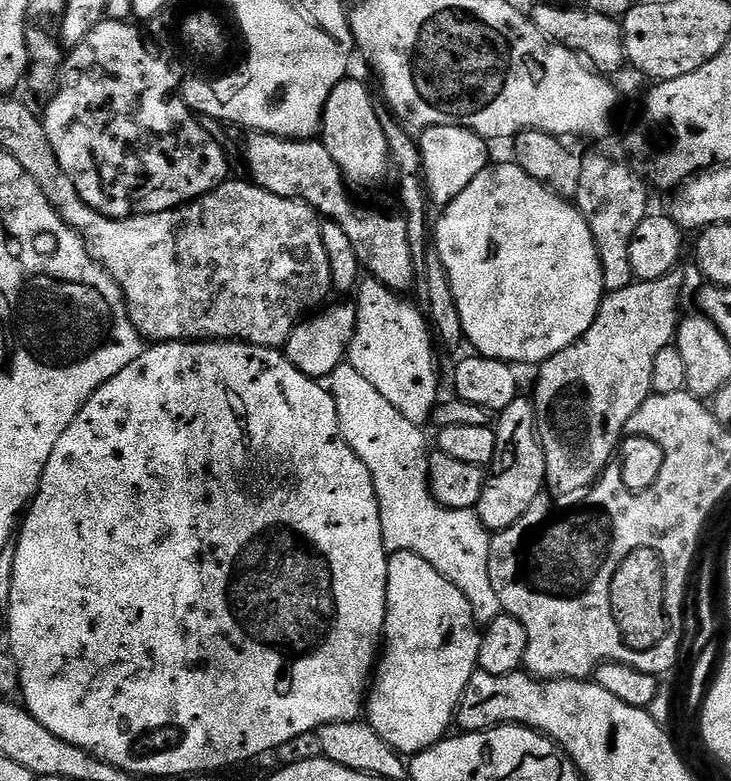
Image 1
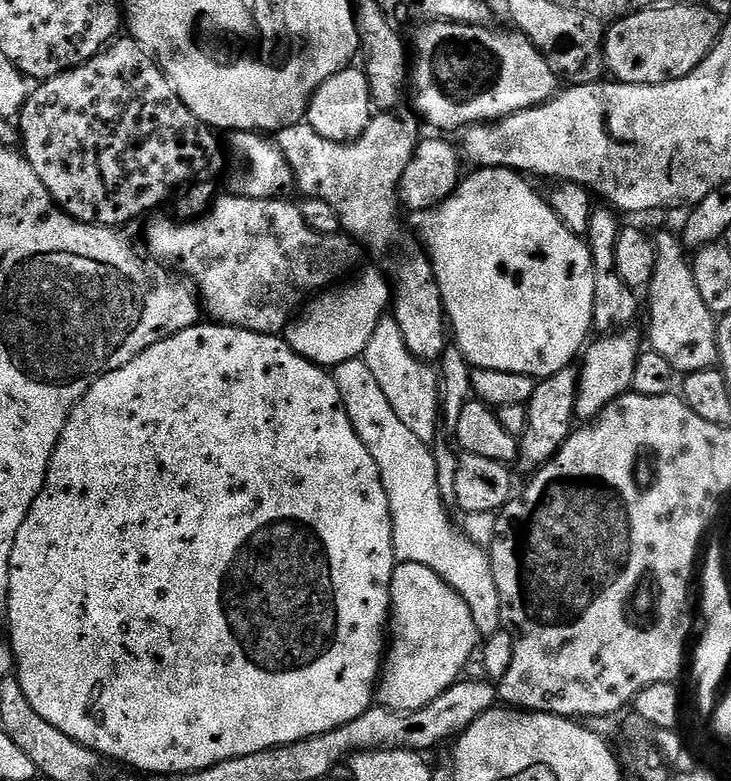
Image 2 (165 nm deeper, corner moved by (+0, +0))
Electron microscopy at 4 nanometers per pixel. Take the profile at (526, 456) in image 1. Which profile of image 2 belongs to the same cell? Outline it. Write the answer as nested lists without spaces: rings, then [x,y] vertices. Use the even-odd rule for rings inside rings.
[[[569,366],[558,374],[543,377],[535,385],[533,396],[528,400],[528,429],[518,440],[518,465],[525,474],[531,474],[556,455],[574,431],[572,420],[576,415],[576,388],[580,385],[580,373]]]

